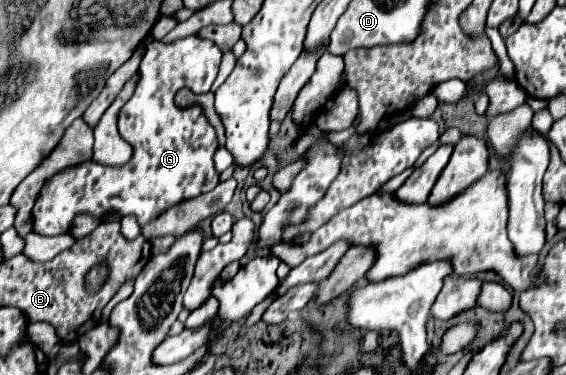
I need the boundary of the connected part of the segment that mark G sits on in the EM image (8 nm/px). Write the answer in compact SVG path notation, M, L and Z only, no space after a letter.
M195 35L177 39L171 43L151 41L147 45L145 57L139 67L141 79L137 83L137 89L133 97L119 111L119 133L133 147L131 159L121 167L107 167L107 165L97 165L93 161L85 161L77 167L65 169L63 173L51 177L45 183L45 189L41 191L41 197L33 207L33 223L35 223L33 231L39 235L61 235L69 231L71 221L77 213L91 213L101 219L111 209L117 209L121 215L135 215L139 225L145 225L157 219L165 209L185 199L211 191L219 183L219 173L213 167L213 155L217 151L215 131L207 123L203 111L197 105L189 109L179 109L173 103L173 97L183 87L191 89L195 95L207 93L217 77L221 55L223 55L221 49L213 41L207 41Z

